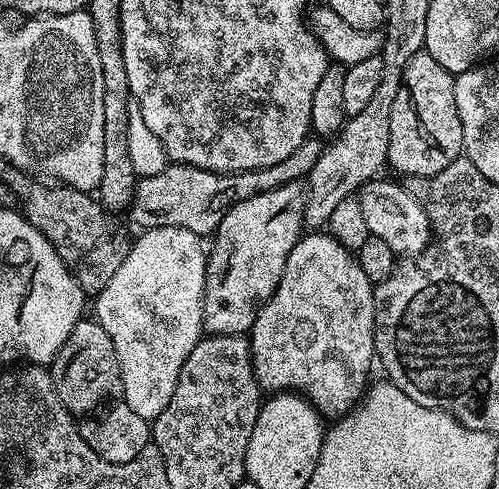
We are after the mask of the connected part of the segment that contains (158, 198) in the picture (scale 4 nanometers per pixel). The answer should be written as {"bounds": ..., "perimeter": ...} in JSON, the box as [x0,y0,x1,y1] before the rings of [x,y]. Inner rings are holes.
{"bounds":[130,137,323,237],"perimeter":[[[309,137],[280,163],[240,173],[216,173],[191,165],[169,164],[159,175],[139,180],[131,201],[130,215],[145,230],[174,226],[190,230],[199,237],[208,234],[211,236],[220,226],[223,214],[236,203],[292,181],[303,180],[313,169],[323,148],[323,142],[319,138]]]}

